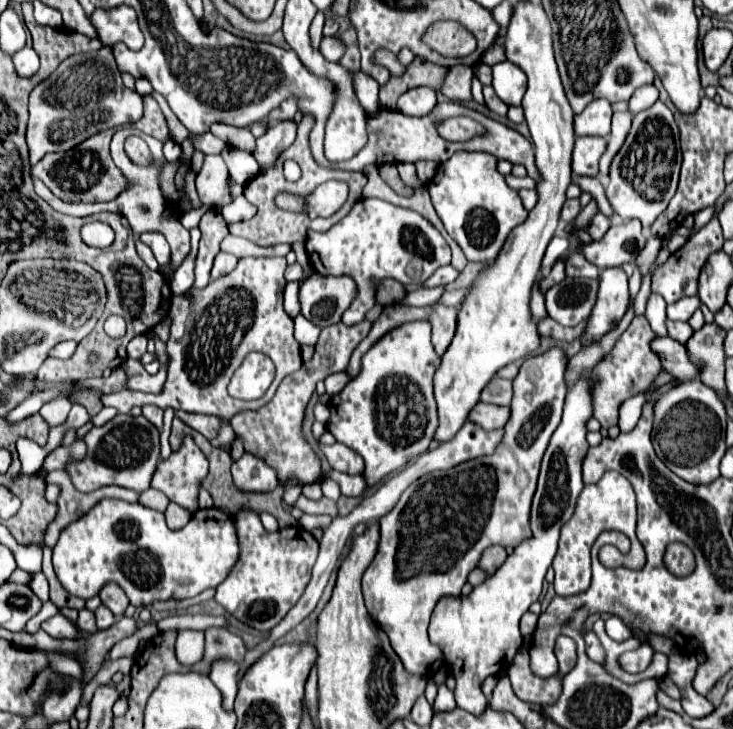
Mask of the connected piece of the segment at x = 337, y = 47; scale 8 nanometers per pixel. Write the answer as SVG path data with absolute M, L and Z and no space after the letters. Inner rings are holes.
M323 37L319 49L325 55L325 59L329 59L329 61L341 61L341 57L345 53L345 45L337 37Z

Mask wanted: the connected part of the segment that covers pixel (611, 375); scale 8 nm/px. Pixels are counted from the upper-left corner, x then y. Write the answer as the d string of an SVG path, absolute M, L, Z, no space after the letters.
M641 315L641 317L635 317L631 321L631 325L627 327L627 331L619 337L619 341L615 343L615 347L611 349L611 353L607 353L589 373L587 377L593 383L593 391L591 391L591 405L593 405L593 417L601 423L601 427L609 429L611 425L617 425L617 411L619 411L619 405L637 395L639 391L643 393L649 383L659 375L659 371L663 369L661 367L661 361L657 359L657 353L651 351L649 347L649 339L655 339L655 333L651 331L647 319Z

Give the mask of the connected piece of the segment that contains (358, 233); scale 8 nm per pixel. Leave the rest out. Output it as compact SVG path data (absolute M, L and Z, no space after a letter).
M359 199L351 213L327 233L309 230L305 251L319 275L347 275L355 281L357 295L341 317L345 325L363 321L365 313L375 305L375 291L371 287L373 277L391 277L403 285L421 285L439 267L451 263L447 241L423 215L381 199Z

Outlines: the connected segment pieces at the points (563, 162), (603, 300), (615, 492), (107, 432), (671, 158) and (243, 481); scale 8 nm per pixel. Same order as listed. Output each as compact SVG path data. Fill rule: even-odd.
M517 1L513 7L513 15L509 21L509 29L507 29L507 41L505 41L505 55L507 61L515 63L517 67L521 67L521 71L527 75L529 79L529 87L527 93L523 97L523 109L525 109L525 121L529 125L531 131L531 141L535 145L535 161L537 161L537 169L541 175L541 183L537 185L539 191L539 203L529 211L529 217L525 223L517 225L505 245L501 247L497 259L487 265L485 269L479 271L477 279L471 283L463 303L457 309L457 329L453 335L451 345L447 347L445 355L441 357L441 365L435 371L435 399L437 399L437 407L439 407L439 429L435 433L435 441L443 443L453 439L453 435L459 431L459 427L467 421L469 411L477 405L479 401L479 393L481 389L491 381L491 377L505 365L523 359L527 355L531 355L533 351L539 349L541 339L537 335L537 327L535 321L531 317L531 309L529 309L529 297L531 297L531 287L537 281L537 273L541 267L541 259L543 253L551 241L551 237L555 235L555 229L559 225L559 213L561 213L561 203L565 203L565 189L571 183L571 167L569 167L569 159L571 159L571 151L573 151L573 141L575 141L575 133L573 133L573 109L565 97L565 89L557 71L557 63L553 57L553 39L551 39L551 25L549 19L543 11L541 5L533 5L531 1Z
M609 267L599 273L599 289L589 327L581 339L583 347L599 341L611 327L615 327L625 315L629 305L627 275L621 267Z
M605 471L605 475L597 483L585 485L583 493L579 495L573 517L561 529L559 551L553 559L557 595L568 597L581 593L589 587L591 583L591 555L589 555L591 545L603 531L621 531L627 535L629 513L635 513L635 491L621 473Z
M115 415L105 425L91 427L81 441L87 445L85 457L65 465L65 471L69 473L77 491L89 493L105 485L119 485L137 493L149 489L151 475L159 461L159 429L153 427L143 415Z
M657 101L653 107L641 111L633 117L633 127L609 167L609 185L605 195L613 211L621 219L639 219L647 231L653 221L667 209L671 197L677 191L681 169L681 147L679 147L679 127L667 105ZM637 167L639 177L637 177Z
M243 453L231 467L233 481L243 491L273 491L279 485L277 471L261 457Z

